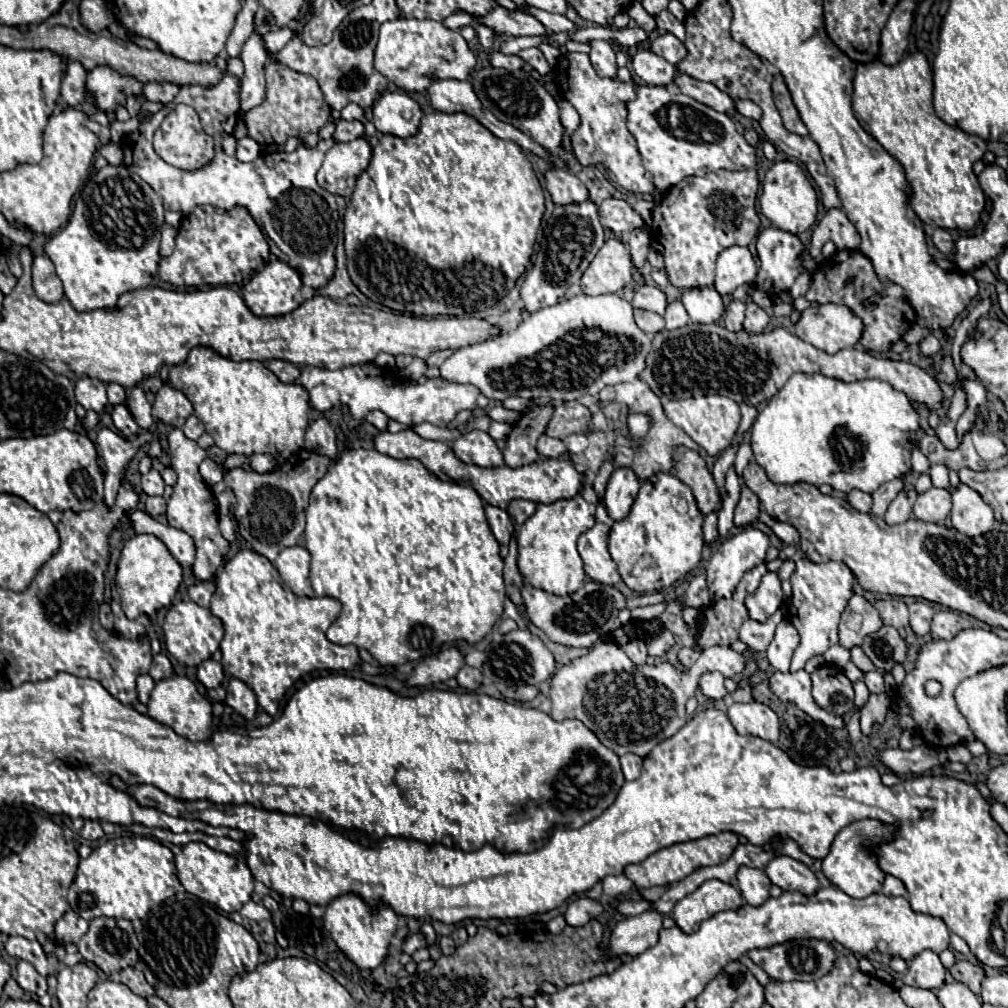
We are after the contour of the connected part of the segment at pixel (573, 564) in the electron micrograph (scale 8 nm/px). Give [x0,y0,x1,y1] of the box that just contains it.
[518,496,594,596]

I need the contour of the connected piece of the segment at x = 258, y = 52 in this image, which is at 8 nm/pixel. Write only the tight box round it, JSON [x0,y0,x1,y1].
[240,34,268,116]

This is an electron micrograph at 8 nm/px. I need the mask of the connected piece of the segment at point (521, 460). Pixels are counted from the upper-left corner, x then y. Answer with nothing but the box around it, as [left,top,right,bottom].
[504,404,554,468]

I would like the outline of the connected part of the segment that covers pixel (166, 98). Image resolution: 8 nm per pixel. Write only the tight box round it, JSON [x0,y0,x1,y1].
[144,82,180,102]

